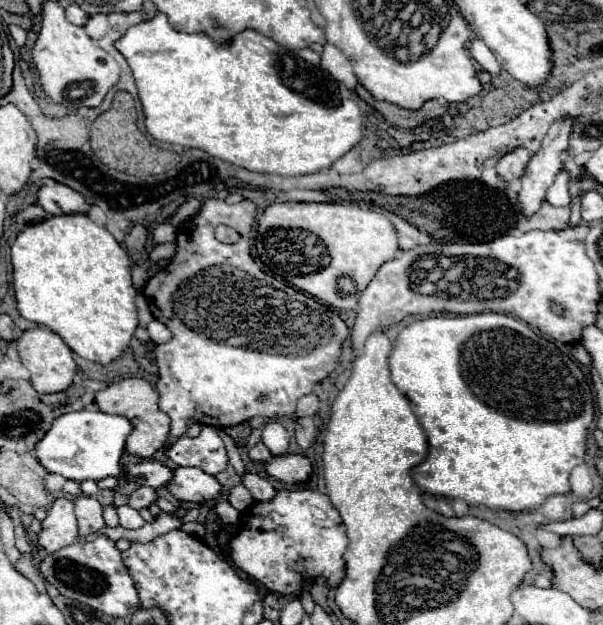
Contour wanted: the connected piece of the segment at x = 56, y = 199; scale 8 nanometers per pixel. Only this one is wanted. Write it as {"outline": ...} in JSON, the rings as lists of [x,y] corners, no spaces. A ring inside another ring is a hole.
{"outline":[[[44,184],[38,190],[38,204],[48,214],[76,214],[82,212],[88,204],[86,200],[66,184]]]}

